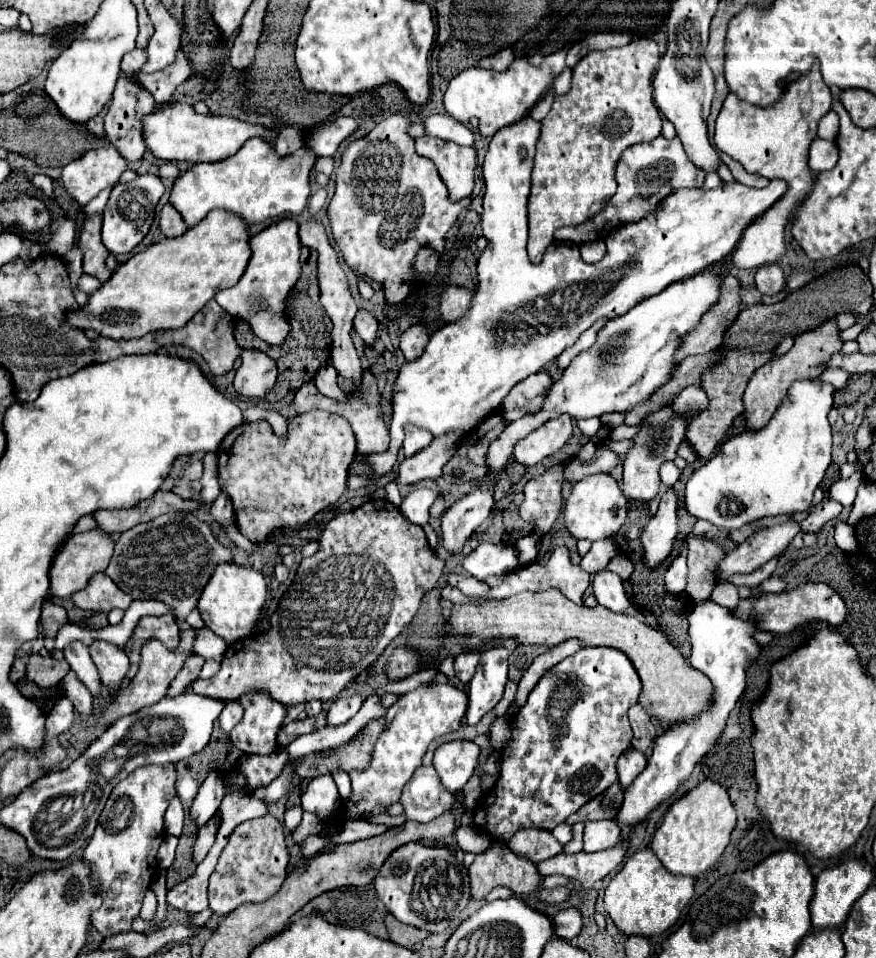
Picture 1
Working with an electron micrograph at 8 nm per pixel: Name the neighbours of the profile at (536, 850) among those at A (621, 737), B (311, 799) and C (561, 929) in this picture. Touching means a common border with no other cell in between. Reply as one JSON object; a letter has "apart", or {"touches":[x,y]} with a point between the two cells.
{"A":{"touches":[529,827]},"B":"apart","C":"apart"}

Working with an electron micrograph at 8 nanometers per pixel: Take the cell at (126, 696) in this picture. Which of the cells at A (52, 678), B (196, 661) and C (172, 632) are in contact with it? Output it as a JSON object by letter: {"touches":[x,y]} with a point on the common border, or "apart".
{"A":"apart","B":{"touches":[178,673]},"C":{"touches":[160,642]}}

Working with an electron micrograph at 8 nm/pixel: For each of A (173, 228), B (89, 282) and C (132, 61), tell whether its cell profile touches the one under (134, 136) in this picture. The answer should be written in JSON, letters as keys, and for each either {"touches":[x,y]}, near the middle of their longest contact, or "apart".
{"A":"apart","B":"apart","C":{"touches":[128,73]}}

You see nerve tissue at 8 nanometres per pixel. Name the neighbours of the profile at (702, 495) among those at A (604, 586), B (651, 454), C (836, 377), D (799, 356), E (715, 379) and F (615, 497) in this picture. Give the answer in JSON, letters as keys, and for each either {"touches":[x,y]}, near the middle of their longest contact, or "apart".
{"A":"apart","B":"apart","C":{"touches":[826,383]},"D":{"touches":[780,405]},"E":{"touches":[715,452]},"F":"apart"}

